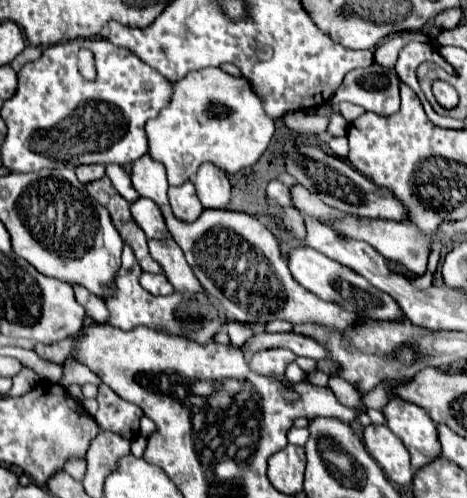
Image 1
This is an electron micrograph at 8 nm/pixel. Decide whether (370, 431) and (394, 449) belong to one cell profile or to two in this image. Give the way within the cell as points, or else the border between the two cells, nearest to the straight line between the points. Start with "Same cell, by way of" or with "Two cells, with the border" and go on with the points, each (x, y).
Same cell, by way of (378, 446)

